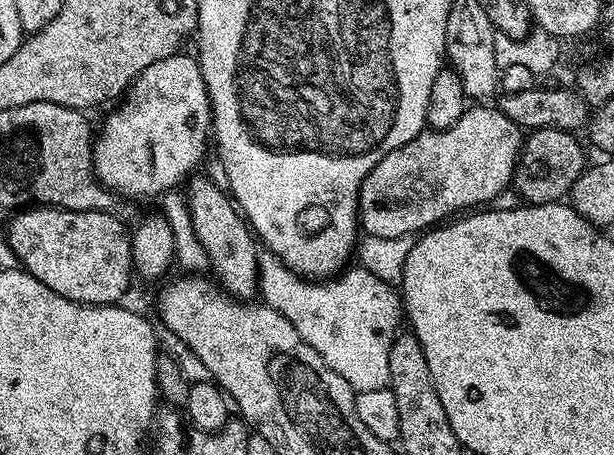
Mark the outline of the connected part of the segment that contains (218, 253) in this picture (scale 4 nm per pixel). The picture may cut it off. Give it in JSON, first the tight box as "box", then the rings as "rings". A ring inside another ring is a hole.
{"box":[187,173,258,300],"rings":[[[201,173],[194,174],[188,180],[187,202],[191,213],[191,225],[195,229],[195,237],[203,245],[209,258],[209,267],[216,282],[228,295],[236,299],[252,300],[258,294],[258,240],[232,198],[224,190],[221,191]]]}

